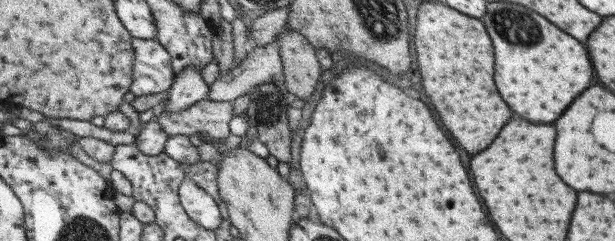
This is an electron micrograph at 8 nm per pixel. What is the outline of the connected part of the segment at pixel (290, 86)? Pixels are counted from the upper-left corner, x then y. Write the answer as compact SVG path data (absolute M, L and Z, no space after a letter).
M283 31L278 49L285 88L293 98L307 99L322 72L313 48L299 32Z

